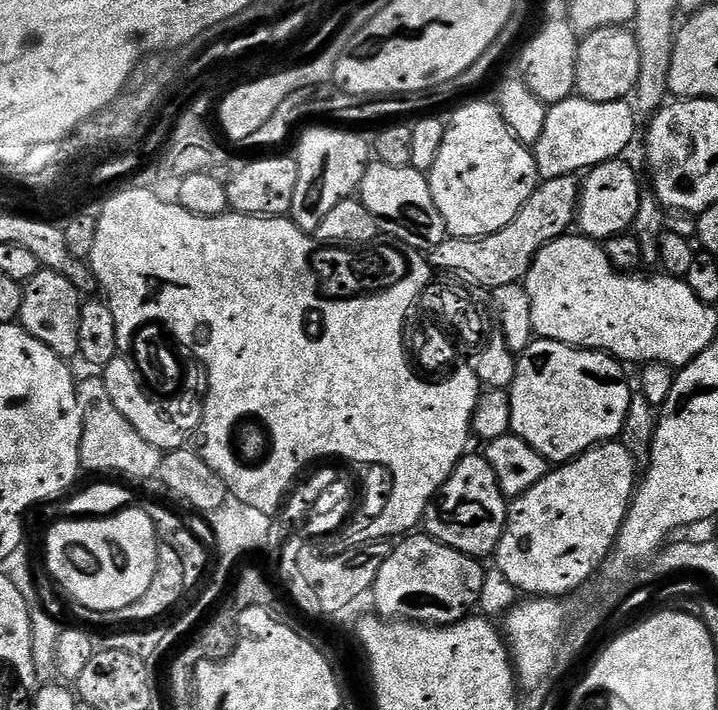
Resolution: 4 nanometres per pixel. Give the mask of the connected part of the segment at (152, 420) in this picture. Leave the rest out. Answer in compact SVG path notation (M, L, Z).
M117 358L105 364L102 379L106 386L106 394L110 394L110 402L114 402L114 406L124 415L126 422L130 422L130 426L134 426L134 430L138 430L138 434L142 434L142 438L146 438L146 442L150 442L150 446L154 446L162 454L176 452L185 447L193 433L199 429L201 401L196 398L184 398L177 403L176 400L158 400L147 396L138 378L134 378L131 359Z

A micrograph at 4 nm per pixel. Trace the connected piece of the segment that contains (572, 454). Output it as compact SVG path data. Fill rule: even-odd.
M533 339L516 361L516 377L510 389L512 432L521 436L538 454L550 462L575 460L583 452L605 442L612 442L624 431L626 414L630 410L633 385L624 381L621 361L607 352L594 352L591 348L573 348L557 340Z

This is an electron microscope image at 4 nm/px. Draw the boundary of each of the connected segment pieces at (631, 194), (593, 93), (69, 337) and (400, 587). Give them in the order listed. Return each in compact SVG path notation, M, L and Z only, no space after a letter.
M623 159L607 160L605 164L598 164L583 177L580 190L580 207L578 209L578 228L589 240L603 242L612 236L625 235L635 225L642 185L636 177L636 172Z
M627 27L603 28L583 37L576 50L576 92L590 102L628 100L636 91L640 51Z
M41 268L34 278L23 285L24 297L20 307L18 323L38 342L46 342L54 354L65 358L79 357L80 347L78 346L78 322L80 321L80 306L82 293L62 274L58 274L49 268Z
M405 535L382 562L382 570L378 570L378 578L372 583L370 597L376 603L375 611L392 622L456 624L478 605L486 573L480 564L483 563L477 557L462 554L430 535Z

